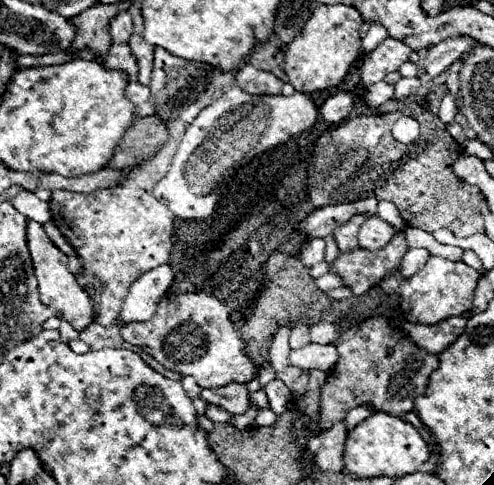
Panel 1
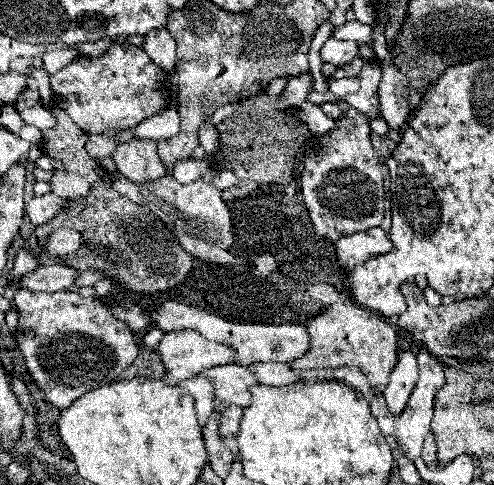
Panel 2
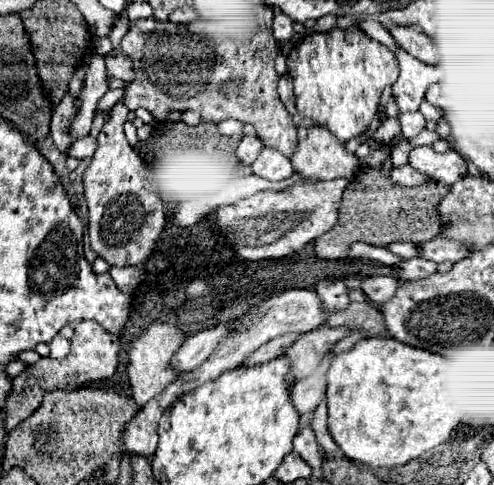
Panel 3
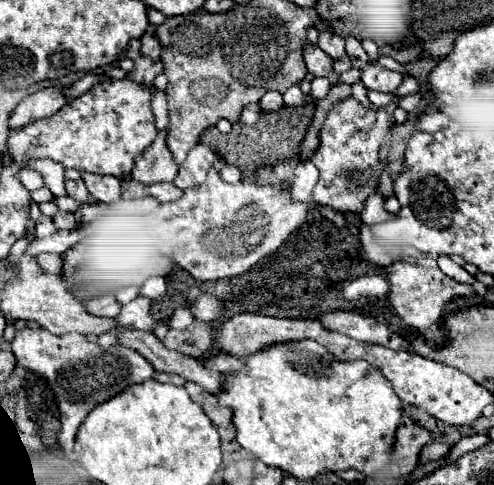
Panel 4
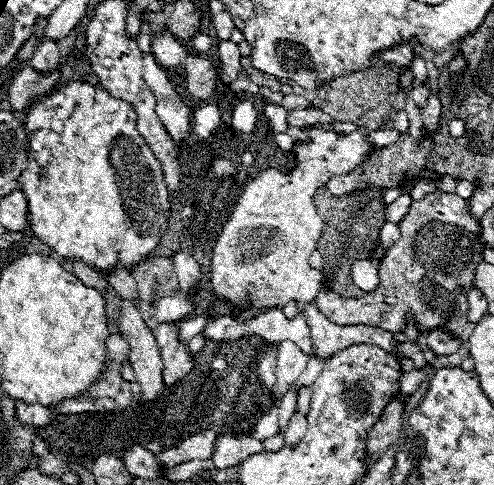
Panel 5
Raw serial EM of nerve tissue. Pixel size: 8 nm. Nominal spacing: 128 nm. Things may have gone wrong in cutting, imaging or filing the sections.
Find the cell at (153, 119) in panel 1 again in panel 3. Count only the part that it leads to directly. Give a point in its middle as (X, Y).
(304, 355)

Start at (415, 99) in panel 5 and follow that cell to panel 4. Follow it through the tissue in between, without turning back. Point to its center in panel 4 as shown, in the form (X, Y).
(376, 77)

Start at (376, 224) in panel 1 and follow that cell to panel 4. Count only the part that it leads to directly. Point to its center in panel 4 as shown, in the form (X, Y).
(154, 166)

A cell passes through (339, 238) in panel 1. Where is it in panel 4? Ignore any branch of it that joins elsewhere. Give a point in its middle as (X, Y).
(215, 65)

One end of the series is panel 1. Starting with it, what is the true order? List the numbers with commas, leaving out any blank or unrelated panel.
1, 2, 3, 4, 5

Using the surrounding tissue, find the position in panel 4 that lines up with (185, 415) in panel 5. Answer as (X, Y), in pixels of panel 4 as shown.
(71, 290)

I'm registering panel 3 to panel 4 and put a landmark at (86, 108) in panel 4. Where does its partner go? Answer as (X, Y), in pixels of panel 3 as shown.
(344, 49)

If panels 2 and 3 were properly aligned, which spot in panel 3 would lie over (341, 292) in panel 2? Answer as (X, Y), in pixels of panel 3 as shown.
(144, 326)

